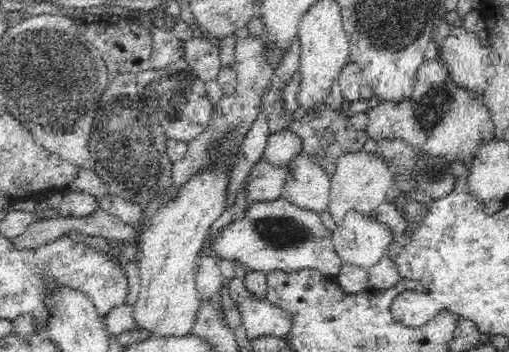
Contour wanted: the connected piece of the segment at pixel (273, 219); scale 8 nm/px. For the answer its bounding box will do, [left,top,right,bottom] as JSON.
[209,197,344,276]

